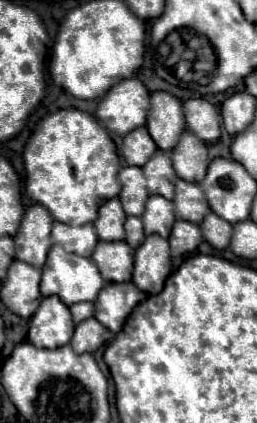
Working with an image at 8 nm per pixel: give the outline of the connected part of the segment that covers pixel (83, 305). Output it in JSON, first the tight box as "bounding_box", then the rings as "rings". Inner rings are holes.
{"bounding_box":[69,302,95,324],"rings":[[[79,302],[79,304],[69,306],[69,310],[71,310],[71,314],[73,314],[73,322],[77,324],[77,322],[83,322],[85,318],[91,318],[95,308],[93,308],[91,302]]]}

